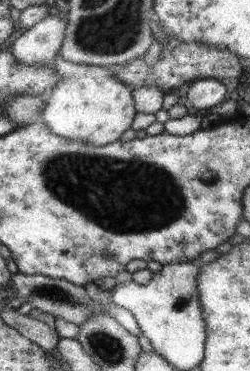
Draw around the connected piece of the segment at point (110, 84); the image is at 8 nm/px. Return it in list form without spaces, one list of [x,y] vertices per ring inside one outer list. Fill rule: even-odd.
[[[59,54],[53,58],[52,66],[60,80],[47,92],[45,107],[39,120],[55,136],[103,146],[117,141],[121,133],[130,128],[136,113],[132,90],[119,83],[112,76],[109,67],[72,63],[63,60]]]

